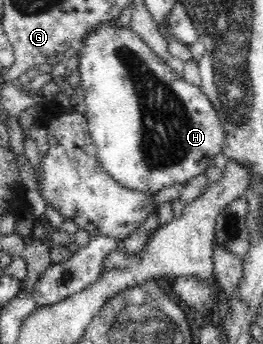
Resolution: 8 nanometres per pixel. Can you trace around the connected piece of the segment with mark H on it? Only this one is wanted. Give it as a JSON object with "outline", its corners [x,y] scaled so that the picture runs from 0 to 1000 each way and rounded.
{"outline":[[[426,58],[369,78],[350,96],[338,96],[312,122],[312,142],[297,154],[304,166],[304,244],[312,253],[331,323],[323,326],[335,346],[342,390],[357,422],[365,422],[365,445],[373,471],[433,529],[456,532],[479,549],[506,555],[540,555],[574,567],[601,567],[624,544],[646,544],[662,535],[707,535],[734,515],[760,509],[791,483],[806,480],[814,451],[848,439],[844,424],[859,392],[852,390],[852,363],[837,360],[837,340],[821,331],[821,317],[798,302],[791,279],[768,267],[768,253],[726,250],[692,227],[669,221],[669,209],[616,174],[532,105],[513,102],[494,73],[452,78],[441,58]]]}

